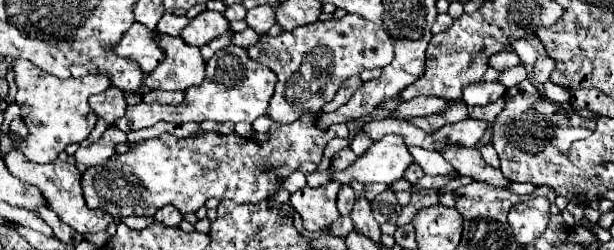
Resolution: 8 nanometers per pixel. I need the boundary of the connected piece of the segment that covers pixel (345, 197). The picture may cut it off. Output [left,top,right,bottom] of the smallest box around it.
[336,184,354,214]

